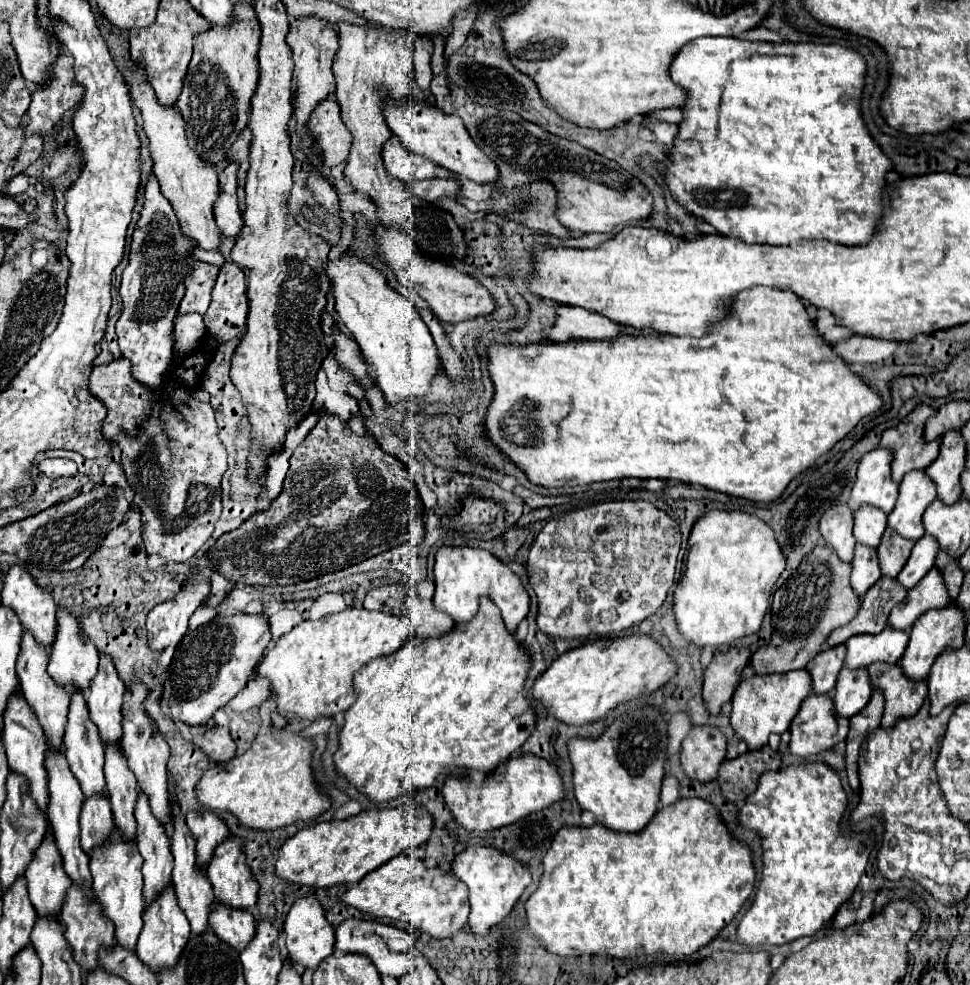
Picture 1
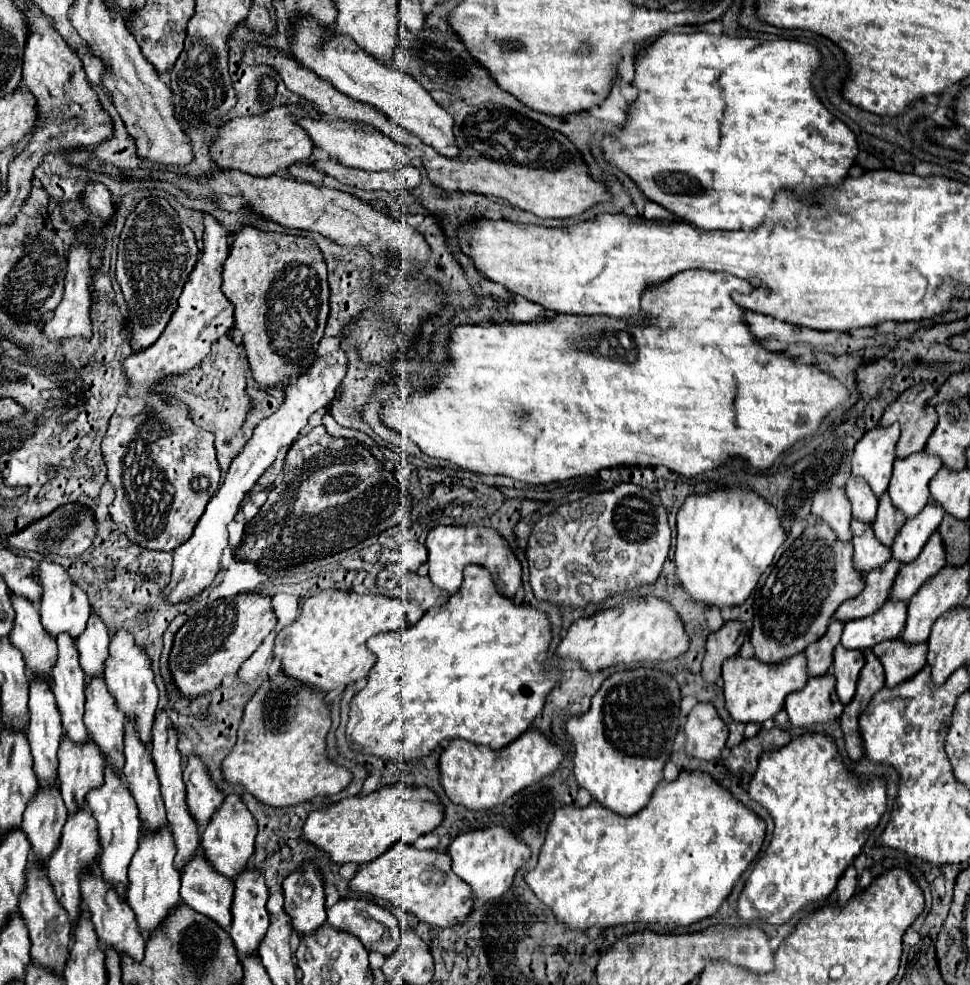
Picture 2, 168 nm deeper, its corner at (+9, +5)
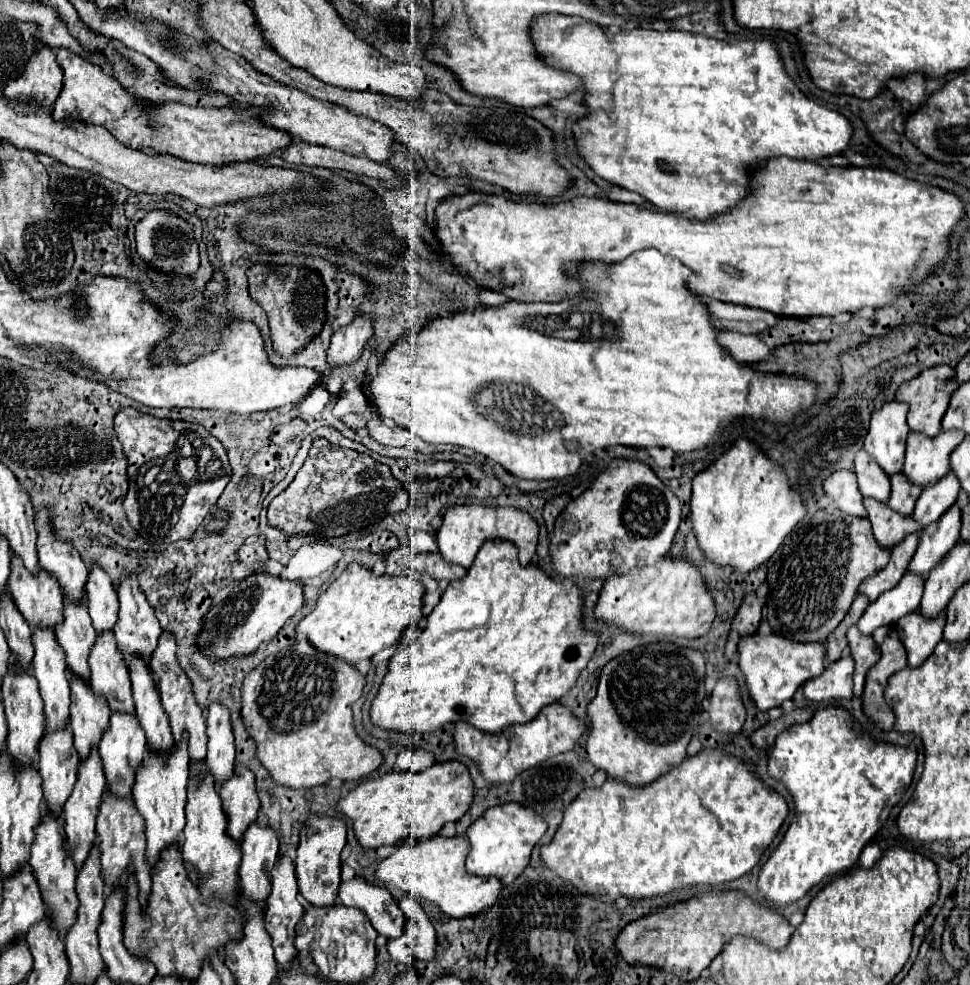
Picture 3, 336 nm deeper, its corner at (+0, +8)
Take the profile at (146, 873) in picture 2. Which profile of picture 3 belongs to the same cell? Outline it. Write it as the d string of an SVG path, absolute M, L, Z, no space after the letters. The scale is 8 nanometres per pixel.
M181 742L177 748L173 748L169 760L157 760L157 756L149 756L145 766L147 768L141 768L141 780L137 780L137 792L133 792L133 800L145 820L145 860L149 868L153 868L165 848L181 844L189 784L189 756L185 744Z

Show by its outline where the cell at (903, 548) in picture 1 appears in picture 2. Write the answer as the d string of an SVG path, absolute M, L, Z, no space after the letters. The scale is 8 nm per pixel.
M884 493L880 497L880 505L878 505L878 515L872 523L876 537L880 539L880 543L884 545L892 545L898 529L904 525L904 515L900 515L900 511L896 511L896 507L892 507L892 501L888 499L888 493Z

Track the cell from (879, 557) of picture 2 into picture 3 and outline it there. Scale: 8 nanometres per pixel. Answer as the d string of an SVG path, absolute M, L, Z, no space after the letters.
M863 500L867 518L873 526L873 536L883 548L893 548L901 540L905 540L907 534L917 532L917 524L905 516L897 516L895 512L889 512L887 504L877 504L875 500Z

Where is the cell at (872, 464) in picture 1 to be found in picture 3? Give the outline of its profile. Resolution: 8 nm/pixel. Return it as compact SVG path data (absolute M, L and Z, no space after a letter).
M893 400L881 410L873 412L863 450L879 464L887 476L893 476L901 472L907 434L907 408L905 404Z

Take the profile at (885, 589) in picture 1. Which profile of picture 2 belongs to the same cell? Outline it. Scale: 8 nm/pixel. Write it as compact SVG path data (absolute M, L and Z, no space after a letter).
M890 559L884 567L876 567L876 571L870 571L864 577L866 579L864 591L844 601L834 613L834 619L852 621L852 619L862 619L872 615L890 597L890 589L898 569L900 569L900 563L896 563L896 559Z

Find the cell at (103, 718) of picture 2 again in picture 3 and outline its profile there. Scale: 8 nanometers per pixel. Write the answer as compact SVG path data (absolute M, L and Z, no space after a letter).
M105 632L105 636L97 638L89 656L89 666L91 688L97 696L107 700L111 712L133 714L129 670L125 668L125 660L121 660L121 654L113 644L113 632Z

